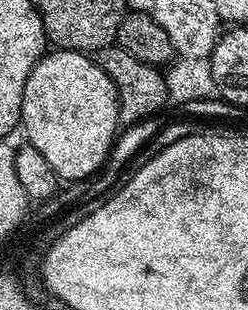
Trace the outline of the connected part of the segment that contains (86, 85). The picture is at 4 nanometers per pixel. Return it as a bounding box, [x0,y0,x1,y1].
[20,50,121,181]

